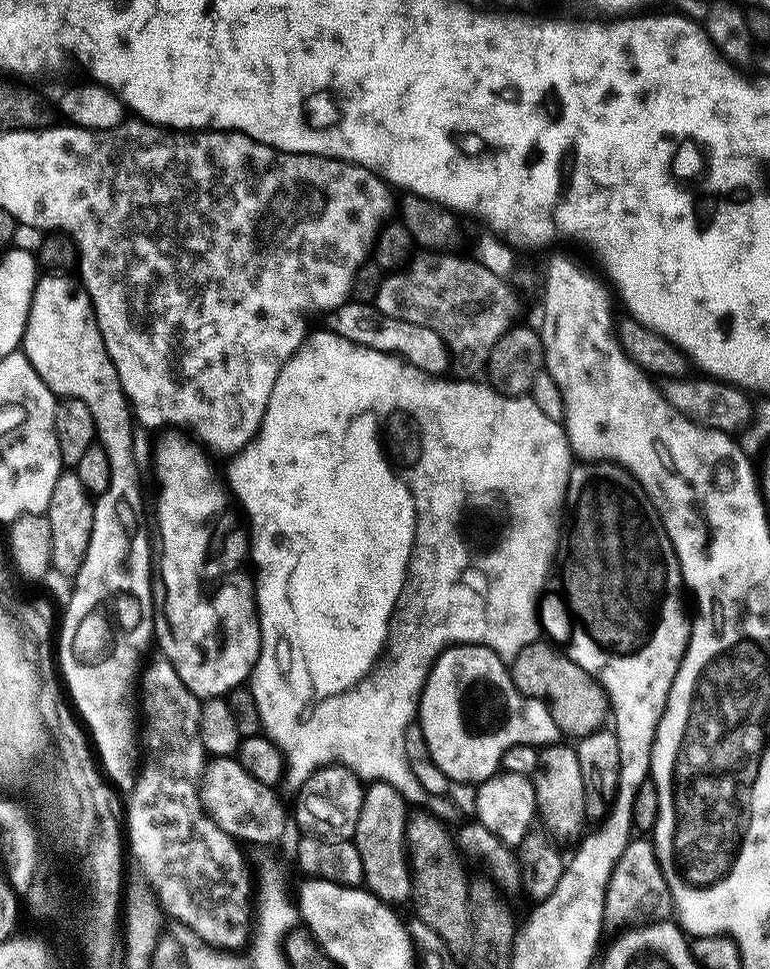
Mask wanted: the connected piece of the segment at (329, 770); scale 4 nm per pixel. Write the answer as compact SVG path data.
M329 766L320 768L295 793L296 824L301 833L320 836L323 840L352 840L362 810L365 785L349 768Z

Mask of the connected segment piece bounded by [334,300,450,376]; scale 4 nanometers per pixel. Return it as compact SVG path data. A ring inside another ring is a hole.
M360 301L341 303L334 312L336 324L334 330L340 337L346 338L363 348L376 349L379 352L391 352L415 368L420 368L428 375L438 376L447 371L450 364L448 349L438 334L429 327L418 326L417 323L406 322L404 319L392 316L382 329L368 324L369 305Z

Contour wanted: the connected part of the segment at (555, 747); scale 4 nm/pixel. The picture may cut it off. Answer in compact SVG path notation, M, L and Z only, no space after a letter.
M557 742L541 747L539 754L538 768L531 777L532 785L536 791L536 810L539 823L544 831L557 841L568 840L571 836L576 835L579 837L585 831L584 807L586 806L586 798L582 786L582 770L578 770L576 749L569 745L567 748L564 742Z

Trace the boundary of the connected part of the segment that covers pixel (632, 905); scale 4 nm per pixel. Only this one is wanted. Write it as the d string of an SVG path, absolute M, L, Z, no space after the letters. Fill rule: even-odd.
M633 838L629 840L626 850L622 850L608 879L608 889L604 895L604 928L629 930L645 924L655 924L663 921L667 917L664 915L672 911L672 895L660 869L651 839Z

